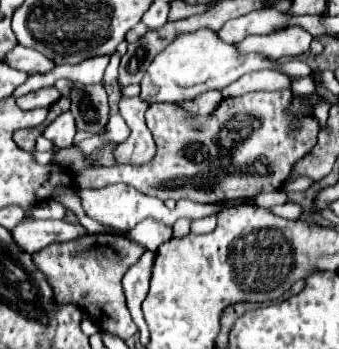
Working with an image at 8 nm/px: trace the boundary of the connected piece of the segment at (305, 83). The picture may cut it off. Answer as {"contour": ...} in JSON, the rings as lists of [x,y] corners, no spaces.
{"contour":[[[312,75],[299,78],[290,78],[291,91],[294,94],[318,94]]]}

